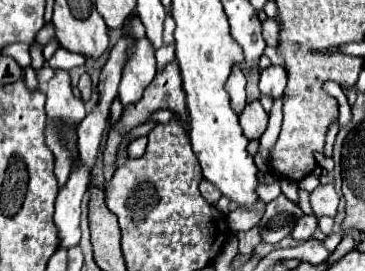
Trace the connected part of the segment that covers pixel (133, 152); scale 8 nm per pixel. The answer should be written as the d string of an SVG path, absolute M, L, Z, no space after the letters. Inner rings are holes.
M138 137L138 139L134 139L130 145L128 145L128 157L132 159L138 159L138 157L142 157L144 153L146 153L146 145L148 145L148 139L146 137Z

